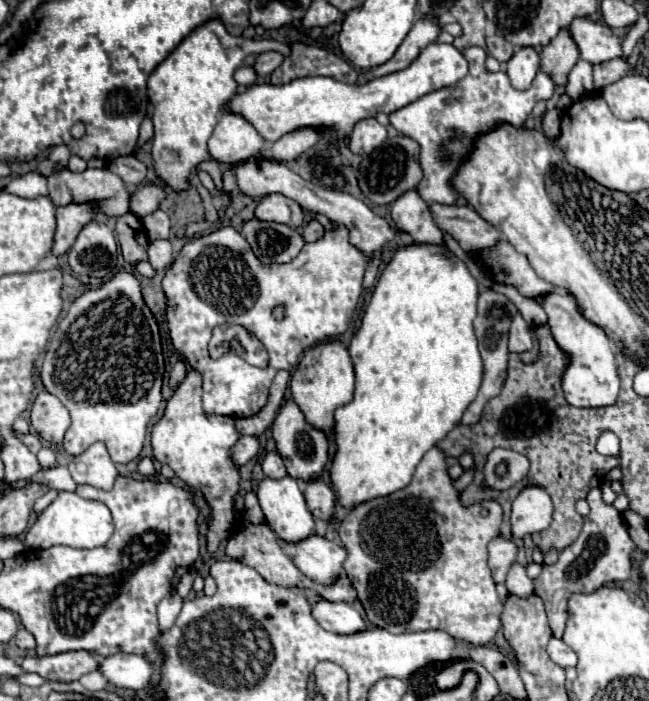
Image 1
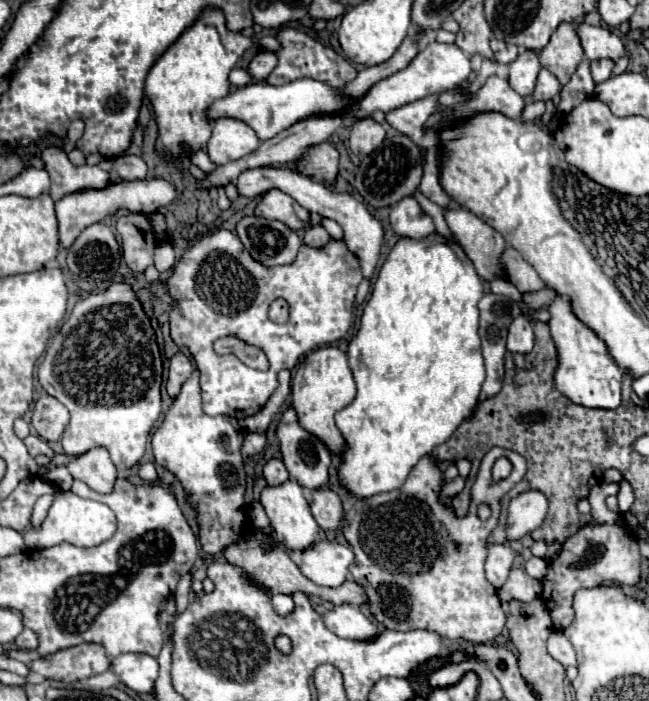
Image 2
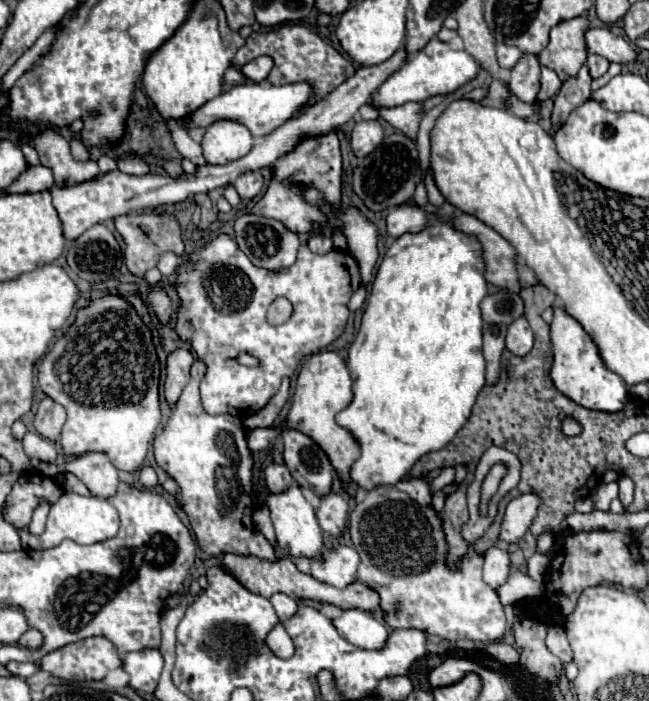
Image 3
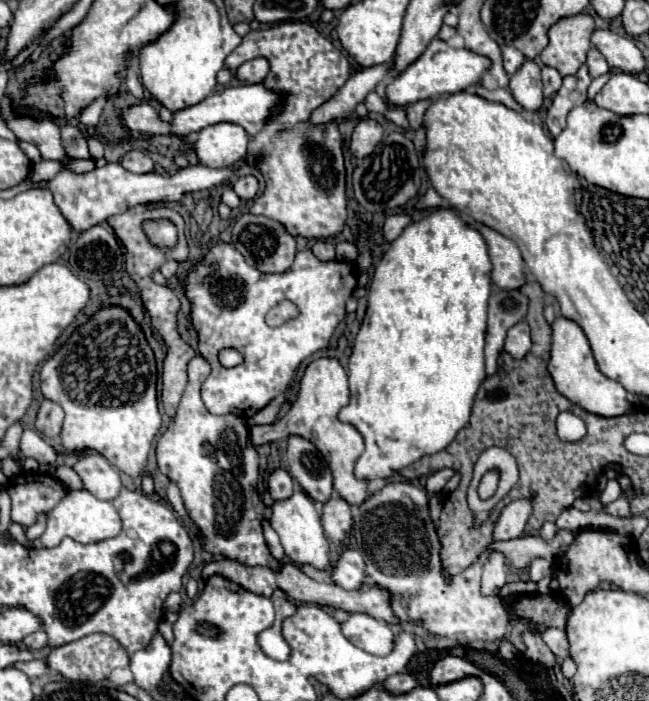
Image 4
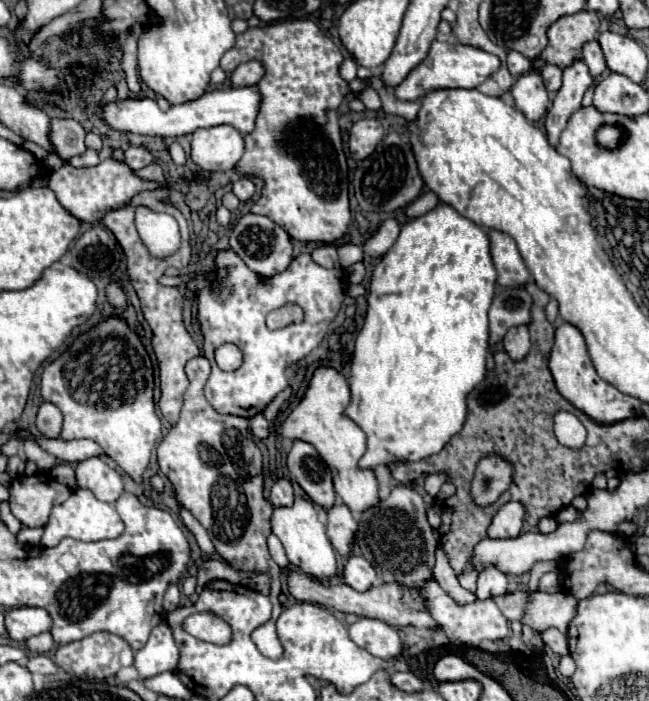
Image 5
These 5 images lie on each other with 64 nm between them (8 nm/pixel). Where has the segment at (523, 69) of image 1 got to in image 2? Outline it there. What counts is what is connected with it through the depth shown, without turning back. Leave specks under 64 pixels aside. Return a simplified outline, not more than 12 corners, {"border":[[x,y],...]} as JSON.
{"border":[[520,50],[510,64],[510,86],[532,92],[540,68],[536,52]]}

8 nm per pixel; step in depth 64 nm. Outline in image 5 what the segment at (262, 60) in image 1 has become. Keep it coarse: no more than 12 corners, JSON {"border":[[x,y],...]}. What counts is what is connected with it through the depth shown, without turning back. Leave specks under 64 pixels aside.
{"border":[[258,60],[240,64],[232,74],[232,86],[256,86],[264,76]]}

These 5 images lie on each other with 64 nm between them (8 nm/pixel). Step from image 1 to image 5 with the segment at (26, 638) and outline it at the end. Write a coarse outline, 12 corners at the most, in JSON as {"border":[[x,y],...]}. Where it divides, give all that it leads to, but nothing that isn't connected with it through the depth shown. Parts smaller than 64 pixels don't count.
{"border":[[50,632],[28,638],[26,646],[34,654],[54,648]]}

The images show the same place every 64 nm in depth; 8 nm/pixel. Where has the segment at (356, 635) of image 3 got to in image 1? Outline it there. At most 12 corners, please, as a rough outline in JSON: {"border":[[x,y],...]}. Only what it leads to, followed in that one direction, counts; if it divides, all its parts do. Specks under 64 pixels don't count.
{"border":[[320,598],[312,616],[324,630],[352,634],[366,628],[348,602]]}

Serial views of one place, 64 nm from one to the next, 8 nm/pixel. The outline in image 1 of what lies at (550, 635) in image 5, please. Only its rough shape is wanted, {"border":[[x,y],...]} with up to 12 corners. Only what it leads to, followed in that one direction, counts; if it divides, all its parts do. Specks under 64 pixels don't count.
{"border":[[552,638],[548,656],[560,668],[576,666],[576,654],[562,640]]}

